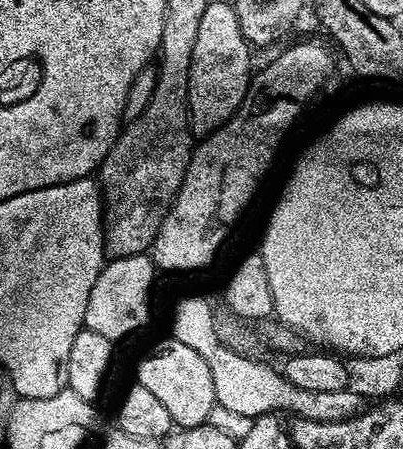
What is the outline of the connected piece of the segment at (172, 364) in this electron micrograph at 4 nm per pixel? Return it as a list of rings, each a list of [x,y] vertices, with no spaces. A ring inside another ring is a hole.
[[[170,338],[157,341],[140,358],[134,379],[169,409],[169,418],[176,429],[196,428],[208,423],[210,412],[216,406],[213,374],[209,374],[209,365],[201,354],[197,354],[197,350],[185,346],[185,342]]]

